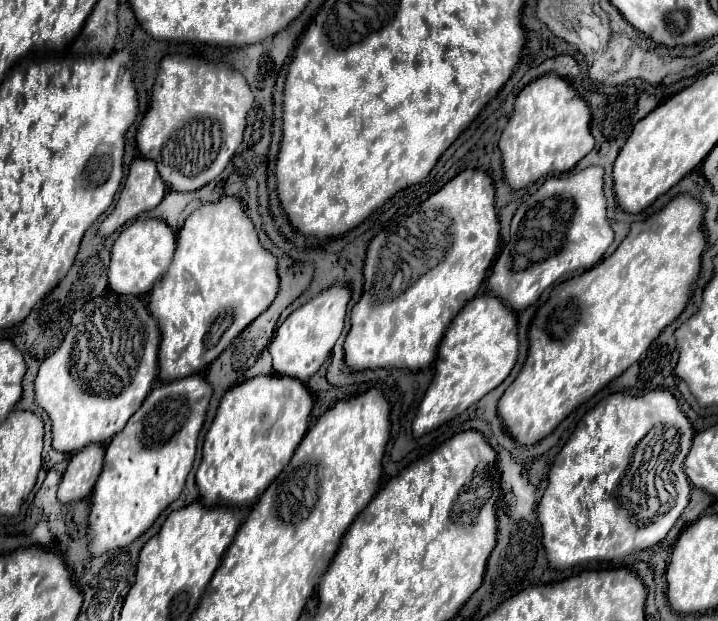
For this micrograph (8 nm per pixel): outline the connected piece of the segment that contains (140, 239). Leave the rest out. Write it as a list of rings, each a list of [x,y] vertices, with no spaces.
[[[136,220],[120,232],[112,246],[112,258],[108,266],[108,286],[116,294],[142,296],[148,294],[154,282],[168,270],[176,250],[176,234],[164,220]]]

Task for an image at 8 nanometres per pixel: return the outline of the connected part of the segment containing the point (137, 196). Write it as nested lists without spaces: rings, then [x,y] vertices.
[[[136,158],[130,164],[130,172],[126,176],[120,198],[118,198],[114,210],[110,212],[110,216],[106,216],[100,222],[98,234],[100,236],[114,234],[128,220],[136,218],[142,212],[156,208],[162,202],[164,194],[166,194],[166,184],[158,176],[154,160]]]

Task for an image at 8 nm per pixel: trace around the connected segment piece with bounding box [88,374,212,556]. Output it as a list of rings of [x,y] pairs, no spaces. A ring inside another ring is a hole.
[[[200,374],[160,384],[146,396],[142,408],[138,408],[138,412],[128,420],[126,428],[118,432],[118,436],[114,436],[114,440],[106,446],[104,470],[96,480],[90,498],[92,506],[88,514],[88,550],[92,556],[100,556],[108,550],[132,544],[140,534],[144,534],[156,522],[162,510],[166,510],[180,496],[196,458],[198,432],[204,424],[210,394],[212,390],[204,380],[204,376]]]

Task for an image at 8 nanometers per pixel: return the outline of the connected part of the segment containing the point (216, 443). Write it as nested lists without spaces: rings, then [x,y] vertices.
[[[254,376],[232,386],[222,396],[216,418],[204,438],[202,462],[196,470],[202,504],[254,504],[270,482],[286,468],[304,438],[312,404],[308,388],[290,376]]]

